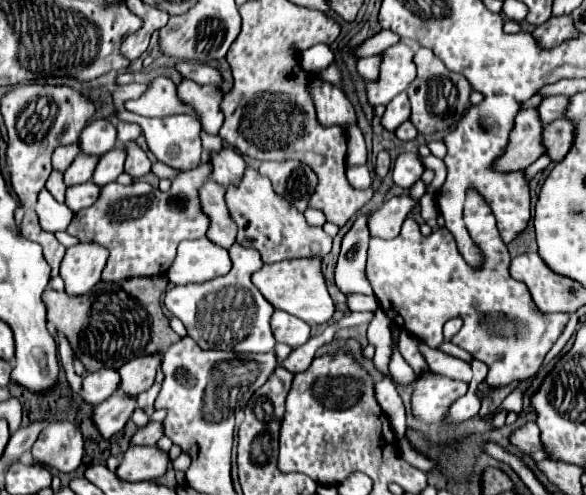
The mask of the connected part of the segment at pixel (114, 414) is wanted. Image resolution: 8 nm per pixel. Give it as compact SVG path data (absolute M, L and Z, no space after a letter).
M113 393L109 399L105 399L95 407L93 421L105 439L109 439L111 435L119 433L125 427L127 419L135 411L135 403L137 403L137 397Z

